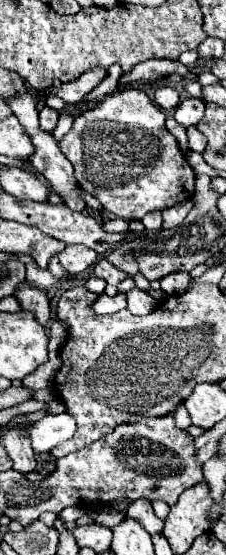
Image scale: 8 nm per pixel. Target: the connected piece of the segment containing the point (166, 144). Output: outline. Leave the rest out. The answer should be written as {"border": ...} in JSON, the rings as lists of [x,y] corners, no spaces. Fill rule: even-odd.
{"border":[[[123,90],[117,94],[109,94],[95,108],[79,114],[69,134],[63,136],[59,148],[73,164],[77,182],[91,196],[95,196],[107,212],[117,218],[141,220],[147,212],[171,208],[175,204],[191,200],[195,194],[195,172],[185,160],[177,138],[165,128],[163,110],[141,90]]]}

